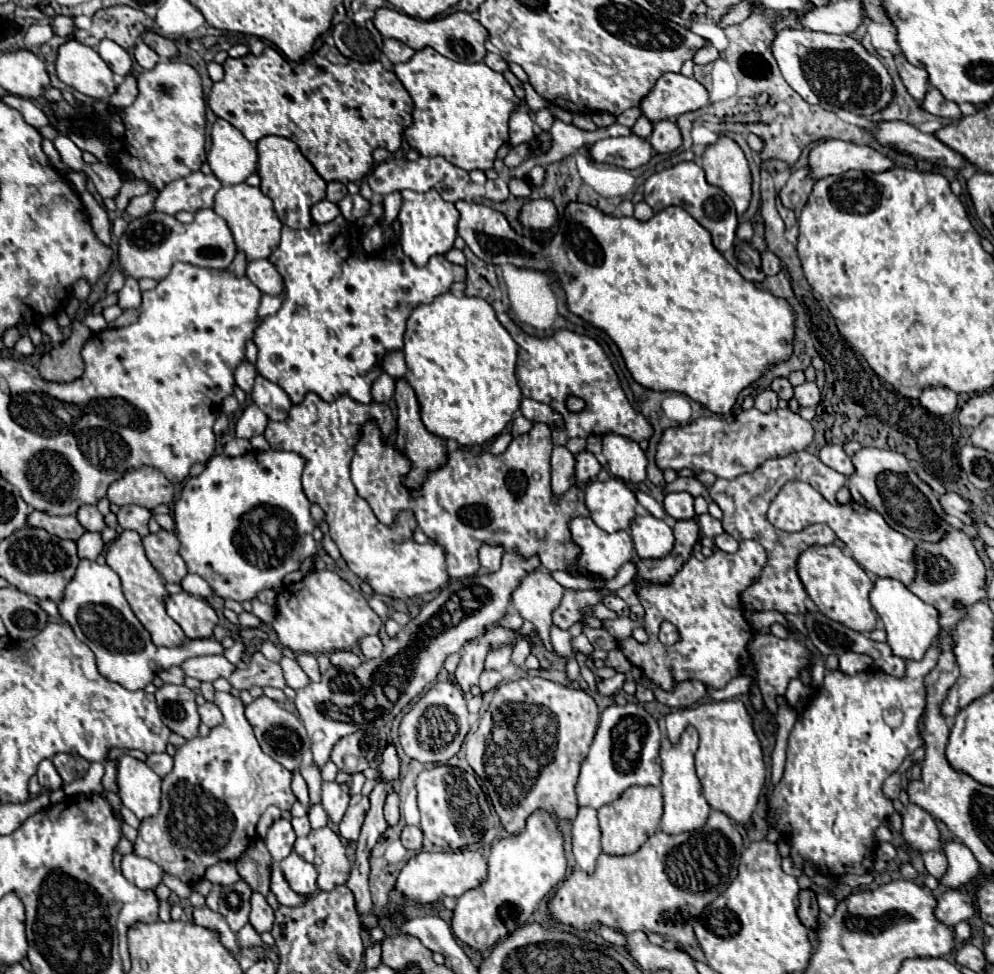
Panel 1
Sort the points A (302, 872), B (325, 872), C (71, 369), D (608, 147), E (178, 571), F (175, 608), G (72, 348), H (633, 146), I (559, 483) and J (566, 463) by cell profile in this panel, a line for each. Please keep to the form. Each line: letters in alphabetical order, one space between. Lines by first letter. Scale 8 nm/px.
A
B
C G
D H
E
F
I J

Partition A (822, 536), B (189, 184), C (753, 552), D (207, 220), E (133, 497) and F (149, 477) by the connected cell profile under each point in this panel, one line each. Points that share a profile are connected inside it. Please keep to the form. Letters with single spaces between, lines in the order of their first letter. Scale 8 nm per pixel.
A
B
C
D
E F

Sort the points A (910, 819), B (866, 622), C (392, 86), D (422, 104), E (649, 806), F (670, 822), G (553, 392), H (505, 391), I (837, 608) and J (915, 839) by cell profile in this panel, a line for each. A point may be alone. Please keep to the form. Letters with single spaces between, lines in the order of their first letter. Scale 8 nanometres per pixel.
A J
B I
C
D
E
F
G
H

